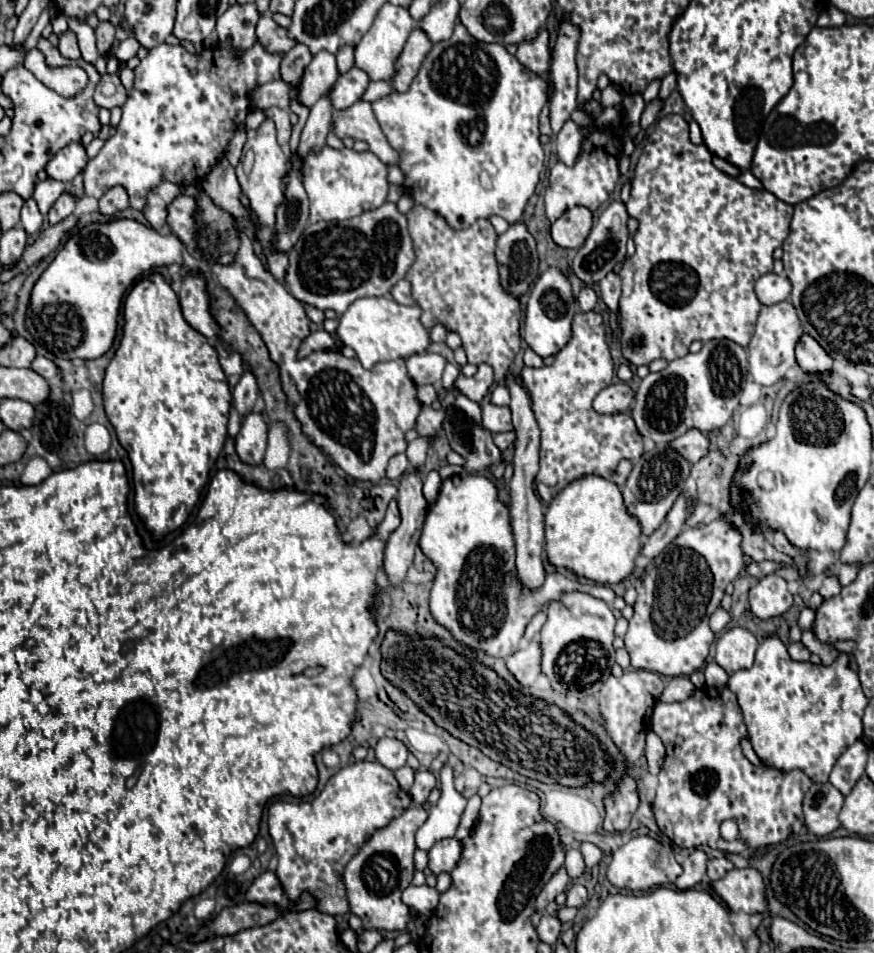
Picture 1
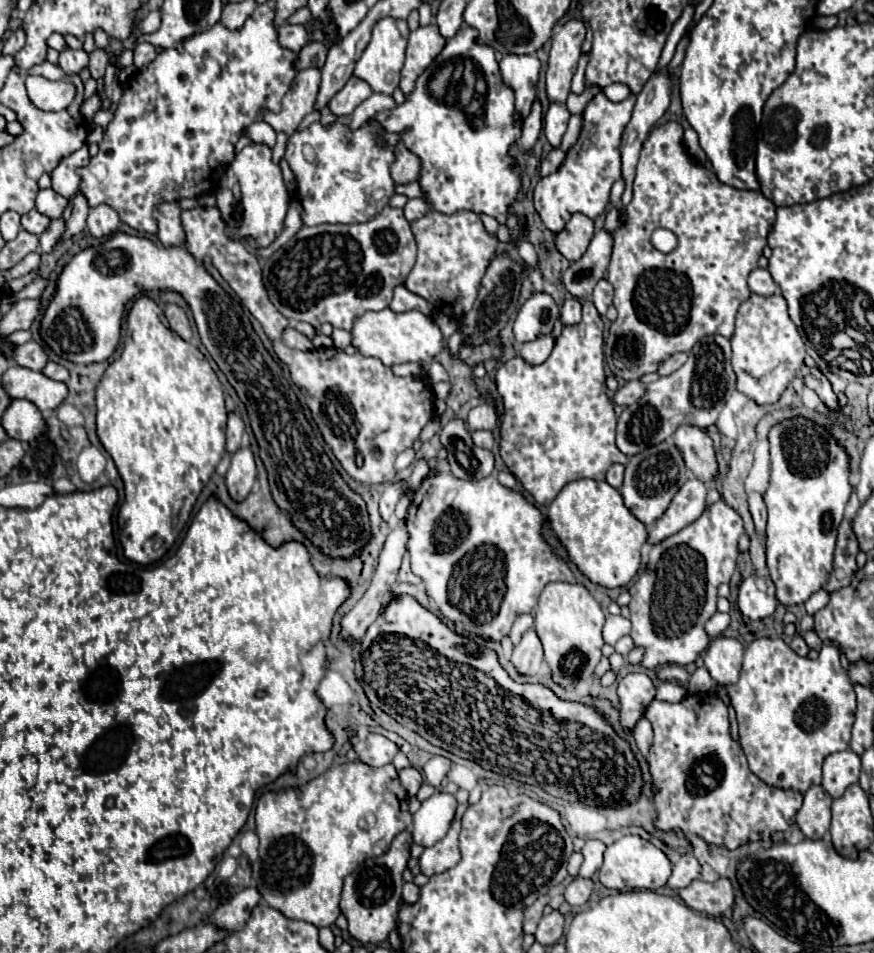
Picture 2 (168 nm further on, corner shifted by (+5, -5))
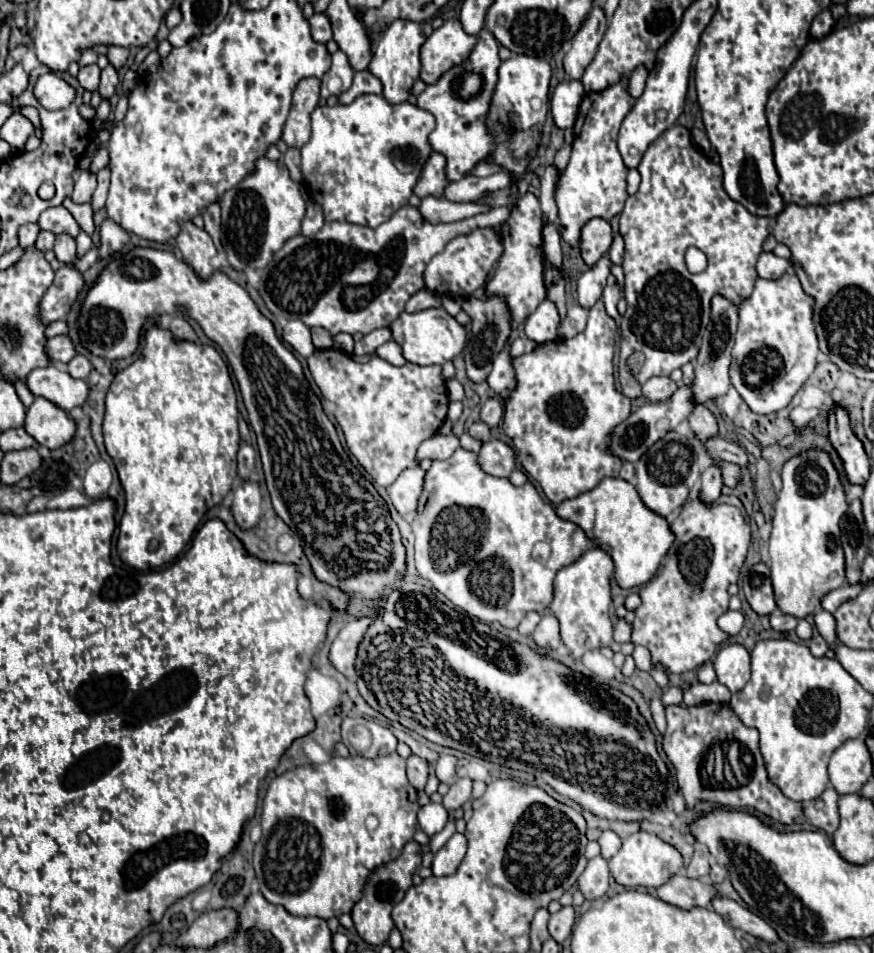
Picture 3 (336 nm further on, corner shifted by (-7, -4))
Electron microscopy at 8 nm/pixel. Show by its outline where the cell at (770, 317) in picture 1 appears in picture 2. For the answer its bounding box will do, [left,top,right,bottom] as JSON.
[730,294,806,404]

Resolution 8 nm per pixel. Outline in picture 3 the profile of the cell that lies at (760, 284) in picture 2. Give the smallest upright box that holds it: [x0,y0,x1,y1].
[756,253,788,279]

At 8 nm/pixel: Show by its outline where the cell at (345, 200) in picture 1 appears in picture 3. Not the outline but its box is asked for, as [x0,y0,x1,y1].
[300,95,434,227]

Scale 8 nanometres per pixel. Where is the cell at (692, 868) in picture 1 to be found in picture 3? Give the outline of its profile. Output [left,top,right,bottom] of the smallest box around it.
[686,853,710,879]

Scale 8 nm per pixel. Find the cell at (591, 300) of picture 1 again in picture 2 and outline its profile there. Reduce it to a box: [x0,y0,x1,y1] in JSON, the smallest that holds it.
[560,298,582,324]

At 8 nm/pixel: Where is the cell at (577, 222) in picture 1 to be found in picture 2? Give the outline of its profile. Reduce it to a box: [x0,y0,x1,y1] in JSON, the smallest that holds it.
[554,214,594,260]

